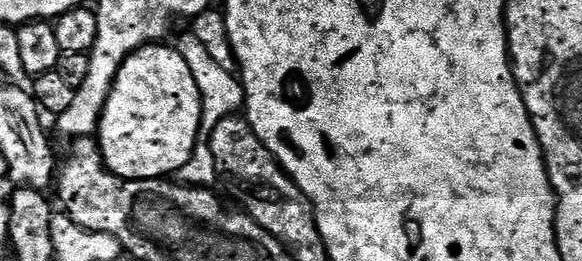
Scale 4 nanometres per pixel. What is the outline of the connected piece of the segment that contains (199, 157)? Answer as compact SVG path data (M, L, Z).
M184 34L174 42L176 51L190 64L190 72L194 72L194 84L198 84L198 92L202 100L202 116L200 117L200 131L194 152L190 160L178 171L179 181L185 186L207 186L213 187L218 179L218 171L214 164L213 153L210 152L208 141L212 130L224 118L231 117L243 109L244 88L243 83L232 73L232 75L214 58L208 51L208 46L196 34Z

